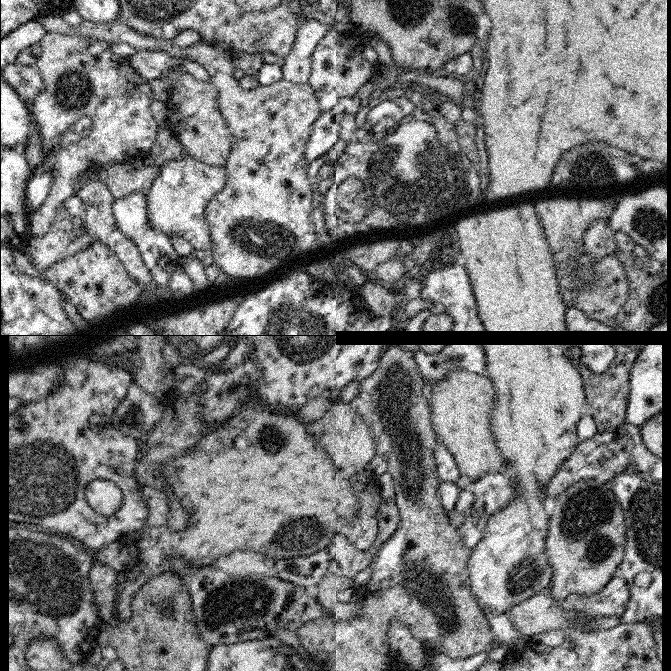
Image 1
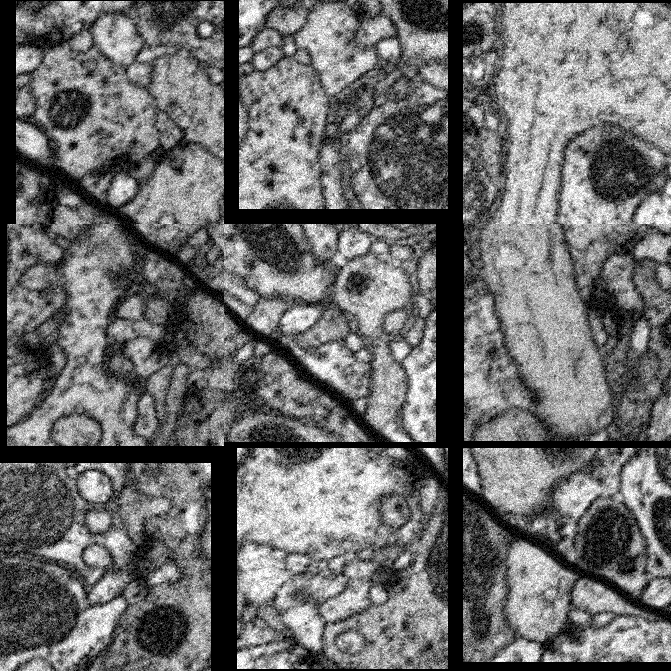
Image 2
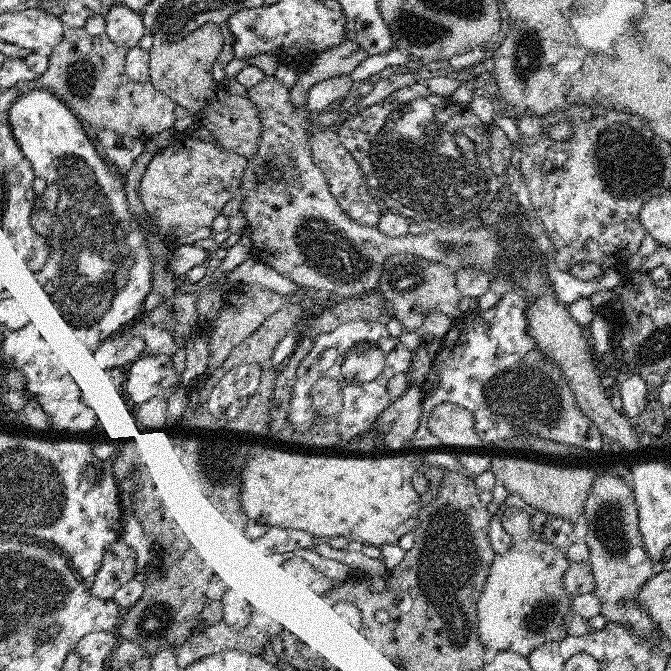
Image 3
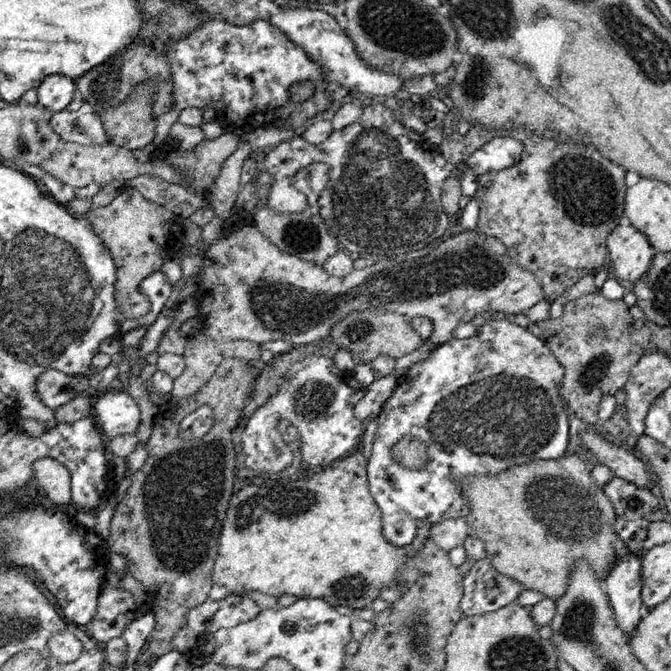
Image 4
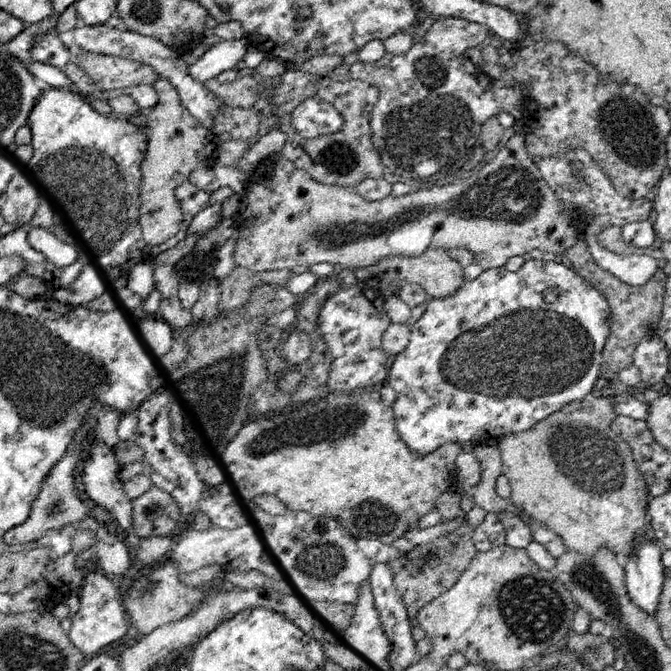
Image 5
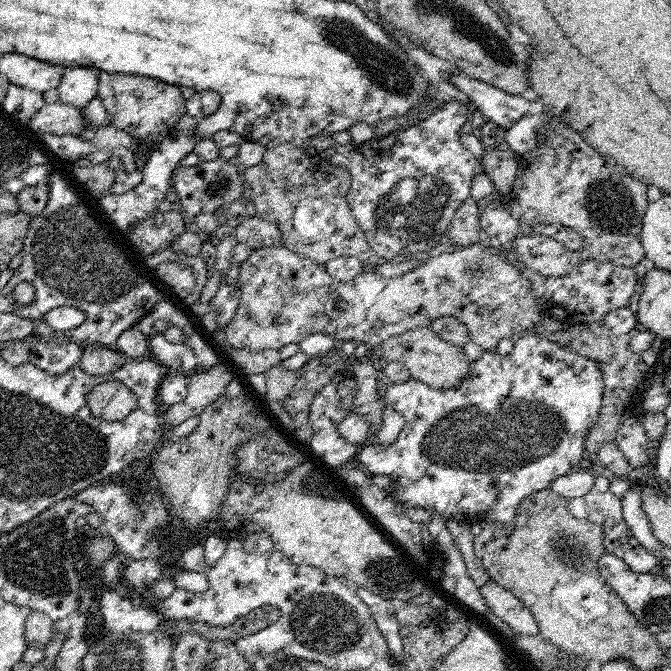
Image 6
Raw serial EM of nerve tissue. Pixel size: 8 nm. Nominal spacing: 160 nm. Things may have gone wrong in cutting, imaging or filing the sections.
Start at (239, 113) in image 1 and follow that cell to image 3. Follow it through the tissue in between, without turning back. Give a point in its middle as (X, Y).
(298, 226)

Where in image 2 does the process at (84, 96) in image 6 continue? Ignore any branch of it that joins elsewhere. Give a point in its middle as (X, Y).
(117, 35)

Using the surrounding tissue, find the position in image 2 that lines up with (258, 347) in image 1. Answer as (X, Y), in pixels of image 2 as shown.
(259, 354)

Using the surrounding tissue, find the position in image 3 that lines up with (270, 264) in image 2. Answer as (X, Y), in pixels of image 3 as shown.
(310, 247)

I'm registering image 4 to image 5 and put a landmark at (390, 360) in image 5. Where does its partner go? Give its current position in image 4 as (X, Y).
(366, 432)

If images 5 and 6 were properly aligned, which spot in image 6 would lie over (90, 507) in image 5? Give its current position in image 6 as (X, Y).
(70, 578)

